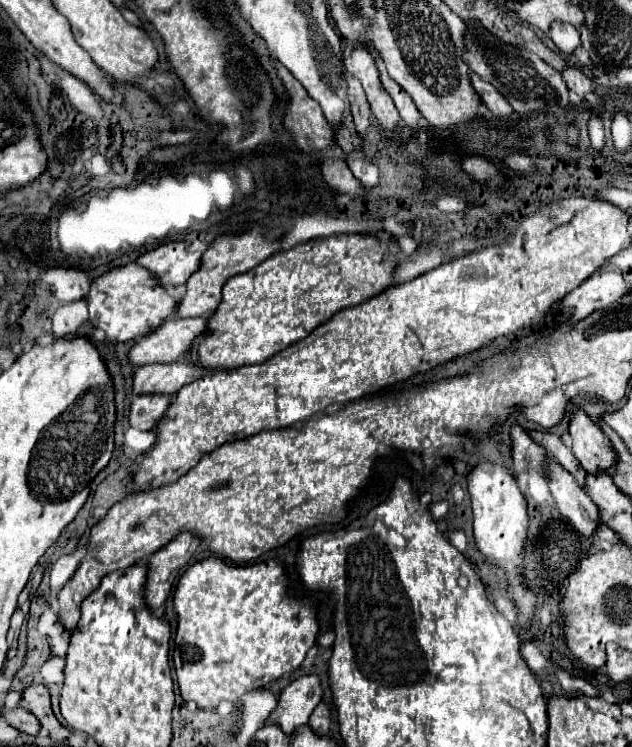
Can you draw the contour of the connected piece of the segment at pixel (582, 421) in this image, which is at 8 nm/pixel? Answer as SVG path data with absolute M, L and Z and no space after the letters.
M576 410L570 418L568 432L572 436L572 452L580 460L582 468L590 474L598 470L610 470L614 466L614 450L602 430L594 426L592 418L584 410Z

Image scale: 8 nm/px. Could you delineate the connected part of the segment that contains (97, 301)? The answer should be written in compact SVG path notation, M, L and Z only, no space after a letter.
M134 262L112 268L102 276L94 278L90 292L84 300L90 310L90 320L98 324L100 318L100 330L104 330L106 336L116 342L130 342L152 332L168 316L172 316L176 308L176 300L164 292L164 288L158 284L152 272Z

